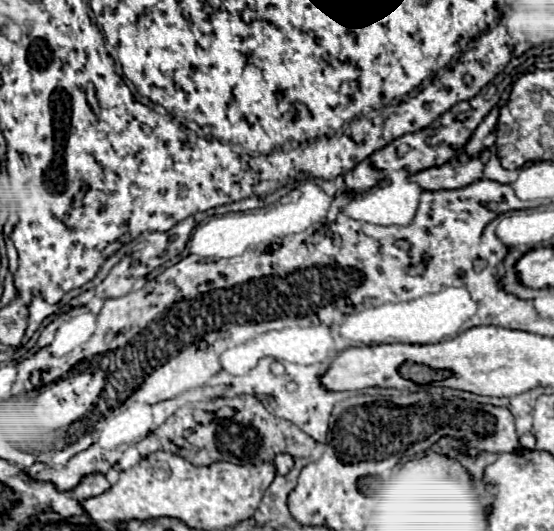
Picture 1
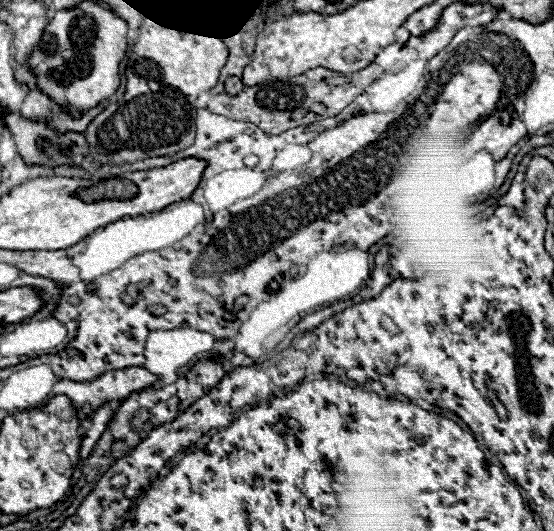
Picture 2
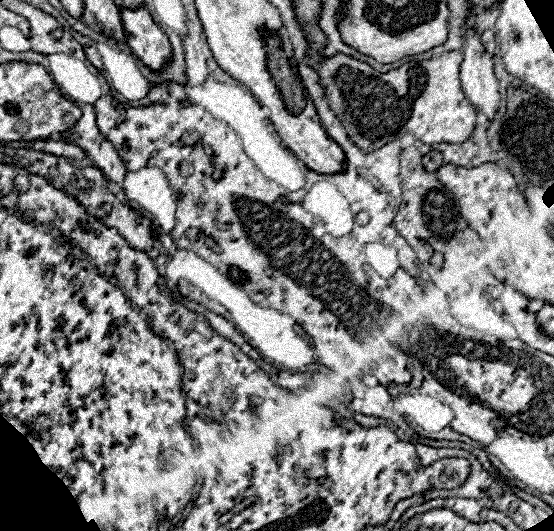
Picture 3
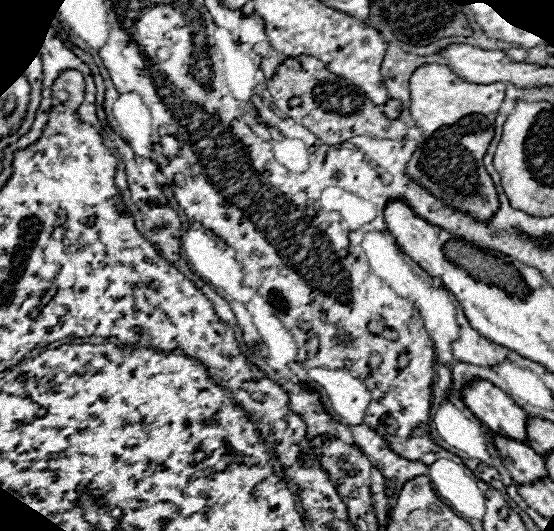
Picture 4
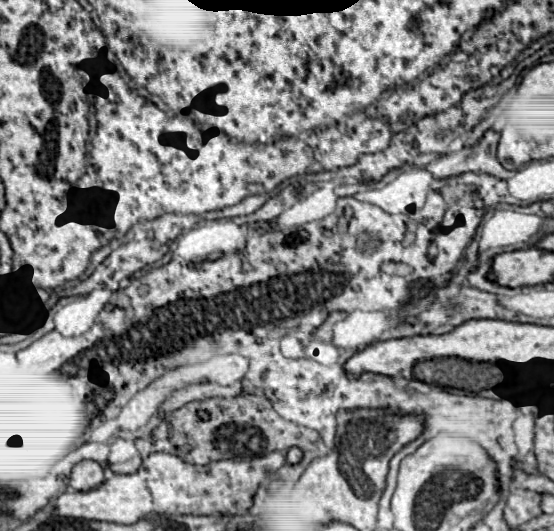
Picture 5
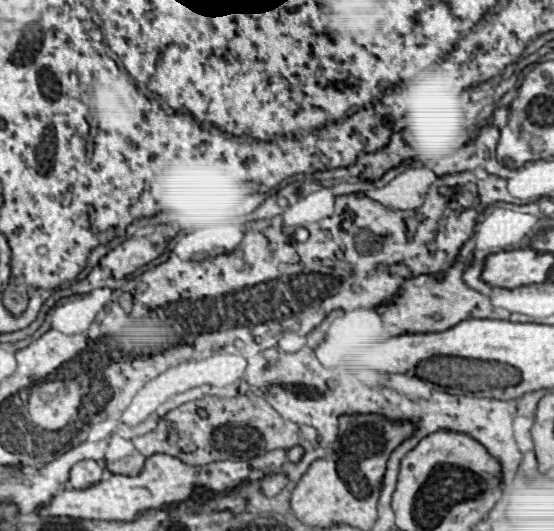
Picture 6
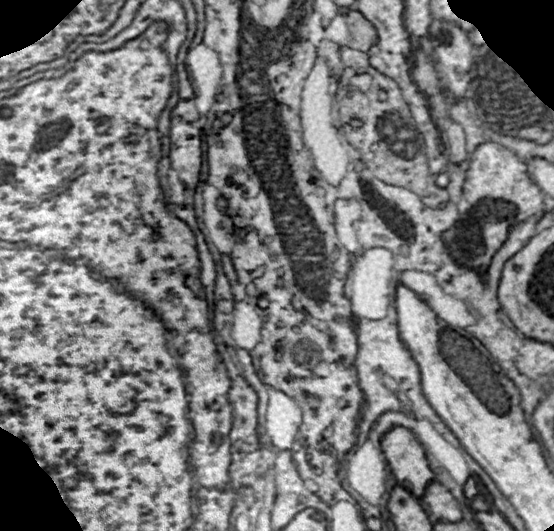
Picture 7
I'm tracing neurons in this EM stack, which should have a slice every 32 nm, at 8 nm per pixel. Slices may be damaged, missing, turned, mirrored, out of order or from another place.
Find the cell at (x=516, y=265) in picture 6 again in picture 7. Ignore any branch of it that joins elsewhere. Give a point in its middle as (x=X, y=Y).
(x=407, y=458)

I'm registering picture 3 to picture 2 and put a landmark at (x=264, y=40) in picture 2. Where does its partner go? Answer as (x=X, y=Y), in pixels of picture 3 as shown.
(x=490, y=169)

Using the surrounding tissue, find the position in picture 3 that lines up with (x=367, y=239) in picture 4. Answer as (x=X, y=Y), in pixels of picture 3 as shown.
(x=298, y=186)

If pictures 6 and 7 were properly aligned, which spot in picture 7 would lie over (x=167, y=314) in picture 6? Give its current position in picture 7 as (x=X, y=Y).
(x=256, y=147)

